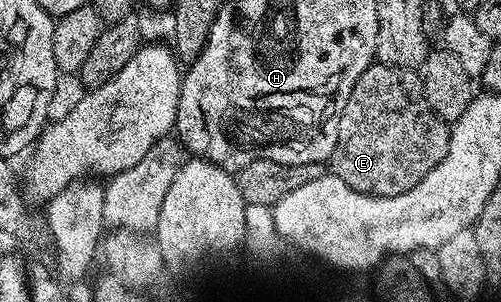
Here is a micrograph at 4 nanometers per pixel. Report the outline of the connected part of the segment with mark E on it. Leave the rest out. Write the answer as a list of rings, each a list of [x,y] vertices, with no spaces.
[[[373,61],[366,72],[358,76],[358,84],[350,88],[350,100],[346,100],[346,108],[342,108],[330,170],[350,184],[350,188],[363,194],[398,196],[410,192],[410,188],[414,188],[430,168],[442,164],[442,156],[446,156],[446,148],[450,148],[451,135],[449,123],[440,118],[424,99],[424,79],[416,70]]]

